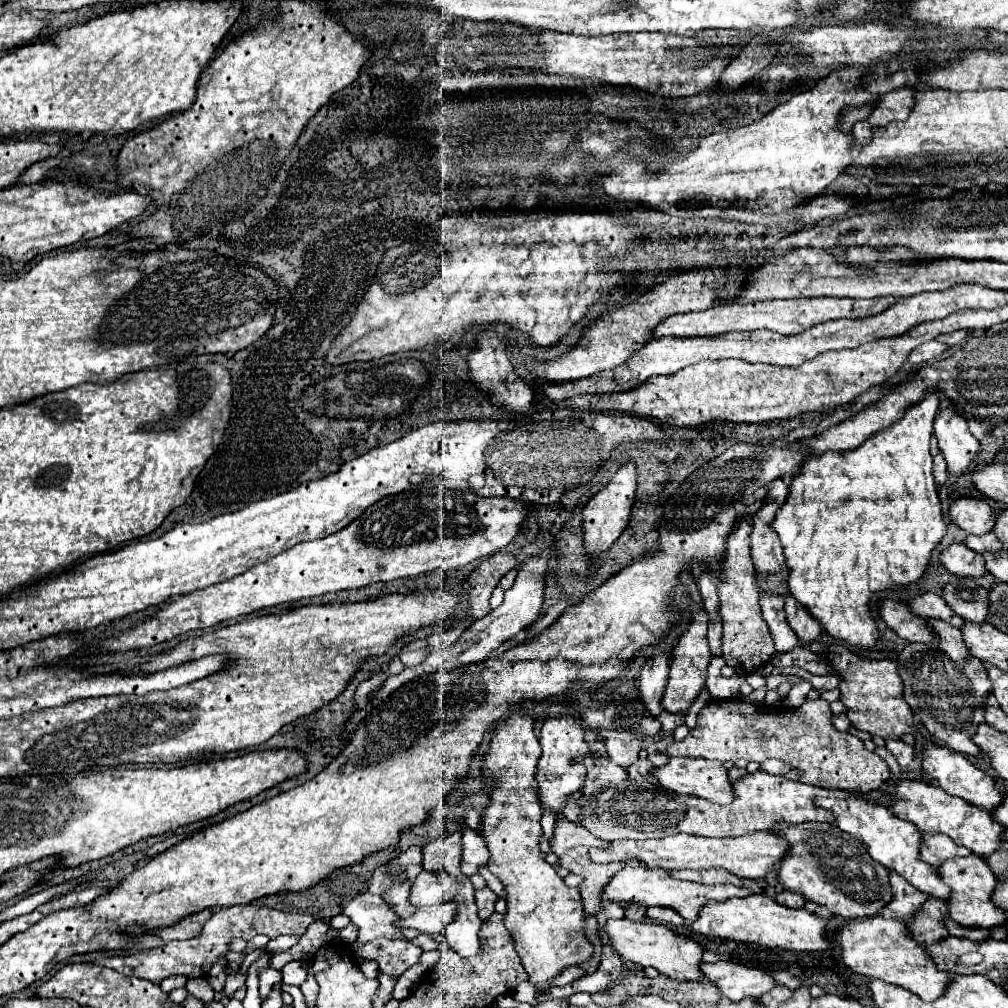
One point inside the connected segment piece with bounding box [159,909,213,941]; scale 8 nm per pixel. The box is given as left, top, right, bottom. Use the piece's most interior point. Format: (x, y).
(191, 926)

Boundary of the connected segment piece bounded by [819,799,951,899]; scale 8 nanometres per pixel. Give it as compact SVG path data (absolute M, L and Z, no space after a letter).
M819 799L819 807L831 811L837 819L837 827L865 843L867 853L883 867L887 867L889 871L897 871L913 887L927 893L929 897L947 899L951 895L951 887L943 883L937 869L921 861L923 833L913 823L891 815L887 807L879 807L877 803L863 803L863 799Z

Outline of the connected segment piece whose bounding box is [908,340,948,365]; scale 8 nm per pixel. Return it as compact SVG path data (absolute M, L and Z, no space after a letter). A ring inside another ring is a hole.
M931 340L916 347L909 355L908 362L912 365L928 363L942 354L947 348L947 345ZM917 351L919 351L919 355L917 355Z

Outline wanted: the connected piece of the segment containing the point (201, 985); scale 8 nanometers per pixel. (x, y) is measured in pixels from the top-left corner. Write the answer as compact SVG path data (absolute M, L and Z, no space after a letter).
M197 979L197 987L191 983L191 987L187 987L187 993L195 999L199 999L201 1003L209 1003L213 1001L213 995L215 991L211 989L211 985L207 983L207 979Z

